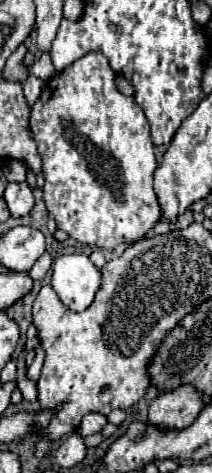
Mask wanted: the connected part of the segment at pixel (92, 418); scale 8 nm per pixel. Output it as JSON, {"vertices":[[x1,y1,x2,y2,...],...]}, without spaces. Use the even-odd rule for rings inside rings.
{"vertices":[[88,413,88,415,82,419,82,423,80,423,80,427,78,427,78,433,80,433,82,437,100,433,106,423,108,423,108,419,106,419,102,413]]}

